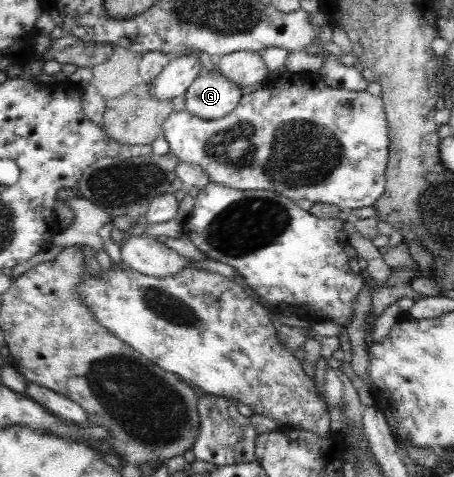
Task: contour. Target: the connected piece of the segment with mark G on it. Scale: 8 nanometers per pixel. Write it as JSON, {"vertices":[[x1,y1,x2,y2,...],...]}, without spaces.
{"vertices":[[202,68,200,74,185,92,185,109,201,120,220,120,228,116,243,97,241,88,229,81,220,71,208,74]]}

